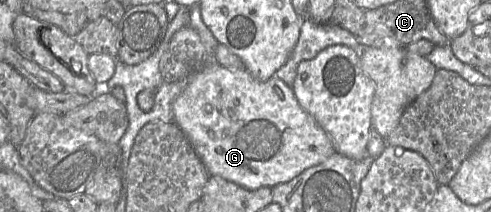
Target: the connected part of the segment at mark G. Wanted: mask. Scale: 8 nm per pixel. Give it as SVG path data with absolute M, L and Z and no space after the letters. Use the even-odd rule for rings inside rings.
M221 65L204 67L189 77L186 87L174 100L172 110L174 122L191 143L209 175L220 176L249 190L289 182L336 152L327 133L300 106L293 89L277 76L261 82L246 69Z

